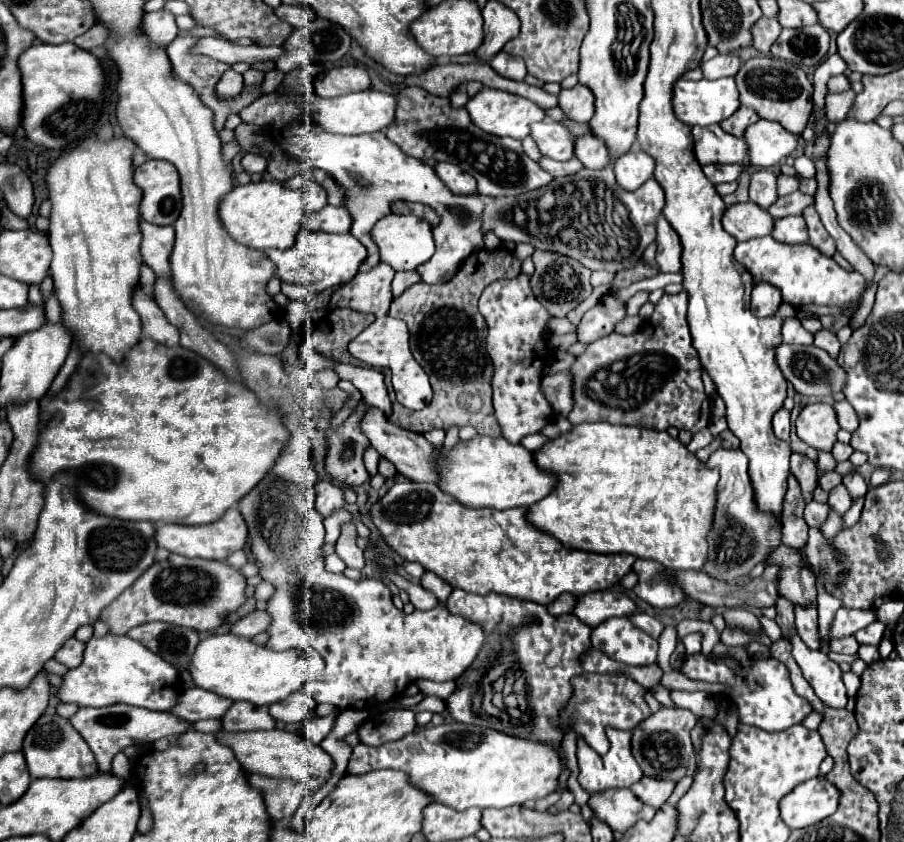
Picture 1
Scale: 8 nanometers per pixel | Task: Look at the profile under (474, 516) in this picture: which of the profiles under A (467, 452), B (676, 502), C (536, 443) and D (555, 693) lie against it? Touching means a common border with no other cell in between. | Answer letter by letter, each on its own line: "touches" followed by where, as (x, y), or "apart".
A: touches (476, 506)
B: touches (572, 547)
C: apart
D: touches (499, 593)

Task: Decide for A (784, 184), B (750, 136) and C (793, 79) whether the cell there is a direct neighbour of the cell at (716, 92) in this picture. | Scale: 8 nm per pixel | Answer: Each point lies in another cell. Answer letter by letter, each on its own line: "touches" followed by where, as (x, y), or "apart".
A: apart
B: apart
C: touches (737, 90)

